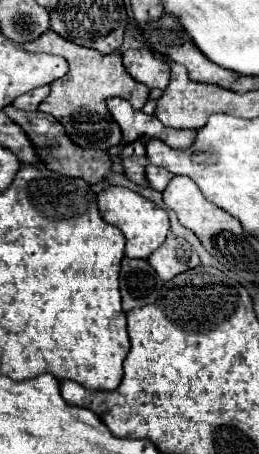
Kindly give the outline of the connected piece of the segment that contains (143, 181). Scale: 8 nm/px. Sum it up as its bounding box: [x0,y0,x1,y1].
[123,138,149,186]

